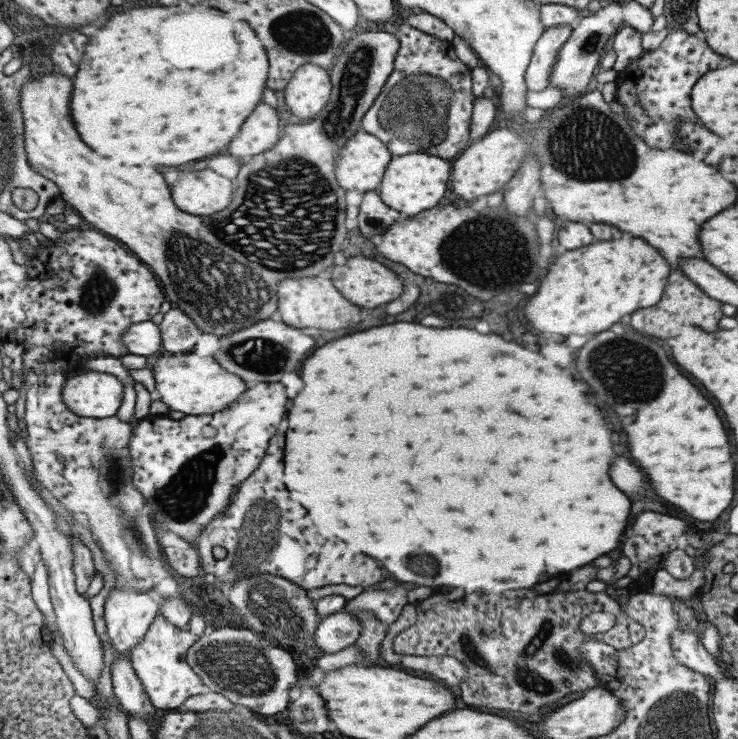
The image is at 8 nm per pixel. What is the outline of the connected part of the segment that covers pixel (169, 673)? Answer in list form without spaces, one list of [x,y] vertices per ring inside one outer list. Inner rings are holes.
[[[161,612],[157,614],[155,622],[151,624],[147,636],[130,654],[137,676],[141,678],[147,694],[153,704],[163,710],[182,710],[184,702],[195,694],[203,694],[209,691],[205,681],[193,670],[188,662],[189,650],[199,640],[197,634],[189,632],[189,629],[176,627],[169,622]]]

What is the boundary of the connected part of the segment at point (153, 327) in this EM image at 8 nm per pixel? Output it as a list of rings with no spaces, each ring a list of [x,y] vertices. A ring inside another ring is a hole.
[[[151,320],[133,324],[121,339],[129,347],[129,351],[139,356],[159,355],[163,348],[161,327]]]

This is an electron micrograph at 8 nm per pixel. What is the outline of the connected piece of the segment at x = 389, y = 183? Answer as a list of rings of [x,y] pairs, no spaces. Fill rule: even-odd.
[[[409,152],[405,156],[394,155],[384,181],[378,191],[387,205],[404,216],[412,217],[445,204],[444,198],[452,182],[452,161],[433,154]]]

